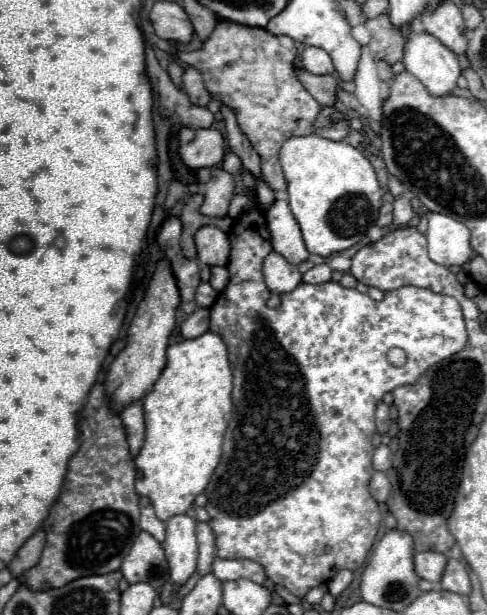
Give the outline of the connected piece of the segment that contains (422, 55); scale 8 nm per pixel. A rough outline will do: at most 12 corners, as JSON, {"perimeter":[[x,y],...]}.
{"perimeter":[[430,34],[410,36],[402,62],[432,96],[460,76],[458,58]]}

